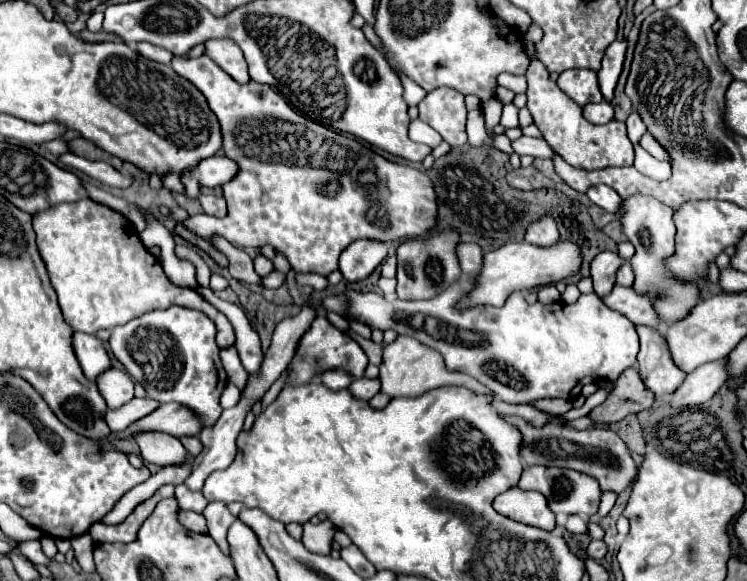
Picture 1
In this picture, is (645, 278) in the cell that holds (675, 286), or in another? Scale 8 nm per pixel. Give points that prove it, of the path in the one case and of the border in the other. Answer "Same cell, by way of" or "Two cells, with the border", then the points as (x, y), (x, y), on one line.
Same cell, by way of (660, 284)

